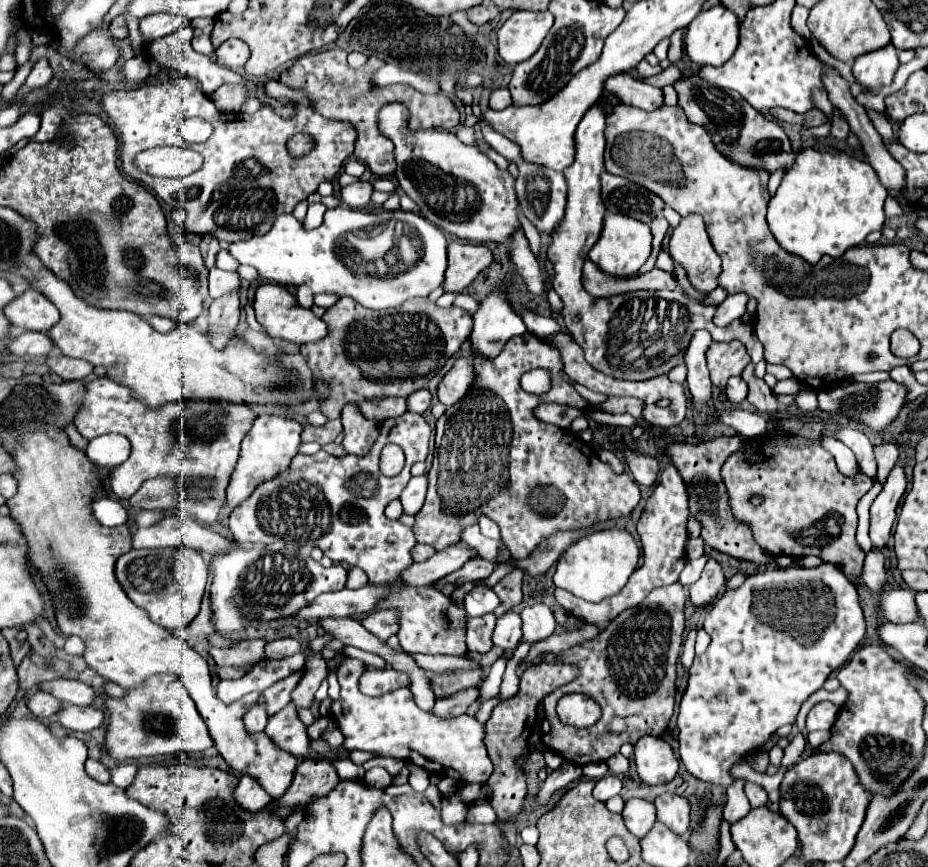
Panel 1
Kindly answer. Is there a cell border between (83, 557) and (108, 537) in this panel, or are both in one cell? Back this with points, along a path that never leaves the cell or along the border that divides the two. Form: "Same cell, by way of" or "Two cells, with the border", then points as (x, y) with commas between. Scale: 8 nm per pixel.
Same cell, by way of (96, 550)

